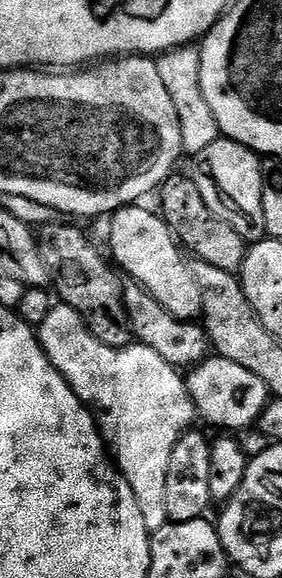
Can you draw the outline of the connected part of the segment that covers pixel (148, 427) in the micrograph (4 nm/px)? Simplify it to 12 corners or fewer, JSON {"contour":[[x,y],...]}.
{"contour":[[53,304],[48,362],[91,411],[149,534],[198,417],[181,370]]}

